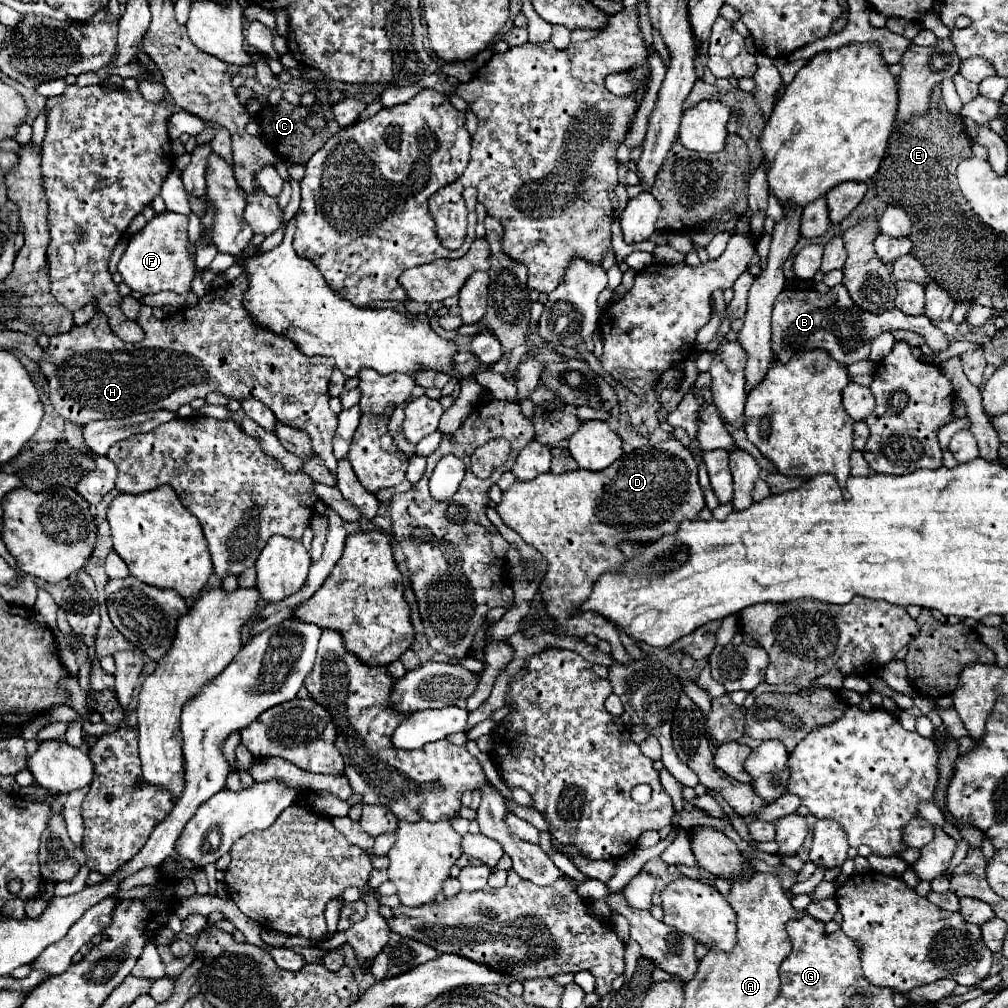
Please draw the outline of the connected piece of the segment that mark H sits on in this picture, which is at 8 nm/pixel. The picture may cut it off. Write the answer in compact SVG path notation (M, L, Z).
M241 274L237 280L227 286L211 288L199 302L181 312L169 314L163 320L157 320L151 312L151 306L141 306L137 324L143 328L145 338L137 344L121 342L109 330L105 316L95 314L85 326L71 328L65 334L49 338L49 346L43 350L43 358L37 362L39 370L45 374L49 384L53 384L53 408L69 422L89 424L93 420L125 418L149 410L173 410L189 404L195 398L205 398L209 392L221 392L227 398L257 398L271 408L275 418L293 428L305 430L311 438L313 452L323 458L331 474L337 470L337 458L333 456L333 434L337 426L337 416L329 408L329 380L335 368L333 358L305 358L283 336L269 334L259 326L253 326L247 310L243 310L243 294L249 286L249 280Z

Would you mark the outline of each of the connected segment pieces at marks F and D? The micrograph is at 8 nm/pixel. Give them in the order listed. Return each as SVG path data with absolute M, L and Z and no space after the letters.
M163 212L157 214L151 222L145 224L127 244L125 254L119 262L119 274L123 282L137 292L143 294L157 294L161 290L171 290L177 294L191 290L191 280L195 276L195 264L189 256L189 242L187 242L187 224L189 218L185 214Z
M675 438L633 450L601 472L589 472L579 468L575 472L565 472L559 476L547 472L547 474L539 474L529 482L513 482L511 488L503 492L501 502L495 506L501 520L511 530L515 530L529 546L537 548L549 562L549 572L541 582L539 592L549 618L557 624L555 632L571 634L579 638L585 638L587 634L595 634L597 638L607 640L611 644L613 648L611 656L623 664L627 664L631 656L625 652L613 624L605 622L605 618L601 618L599 614L579 612L579 606L591 594L593 582L597 580L597 576L601 576L605 570L617 570L625 564L625 556L619 550L621 542L627 542L627 540L649 542L665 534L673 534L677 532L677 526L681 520L697 518L697 514L703 508L705 508L705 500L703 500L703 490L697 482L697 460Z

